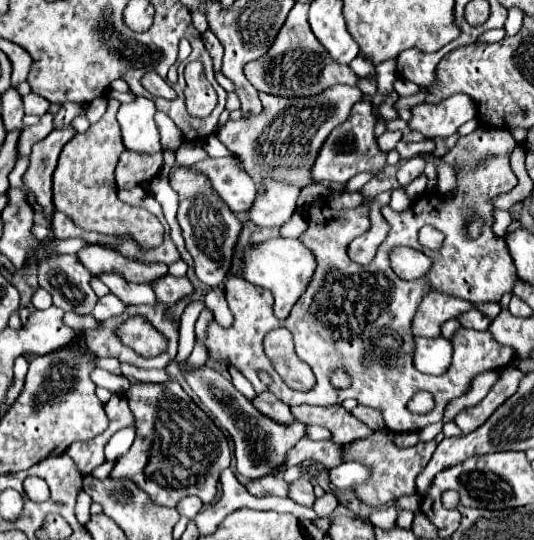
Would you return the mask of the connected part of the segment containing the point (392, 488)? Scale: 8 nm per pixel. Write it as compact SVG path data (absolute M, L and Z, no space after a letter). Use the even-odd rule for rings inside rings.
M377 430L375 434L363 438L363 440L357 440L357 442L351 442L345 446L343 450L343 458L349 462L349 460L357 460L365 466L371 466L373 468L373 476L367 484L361 484L361 486L355 486L355 494L359 500L363 500L365 504L369 504L371 508L375 506L381 506L381 504L387 504L391 500L397 500L401 496L407 496L407 494L415 494L417 488L415 488L415 478L423 472L423 468L429 464L431 456L435 452L435 442L425 442L425 444L417 444L413 448L397 448L393 444L393 434L387 432L387 430Z

